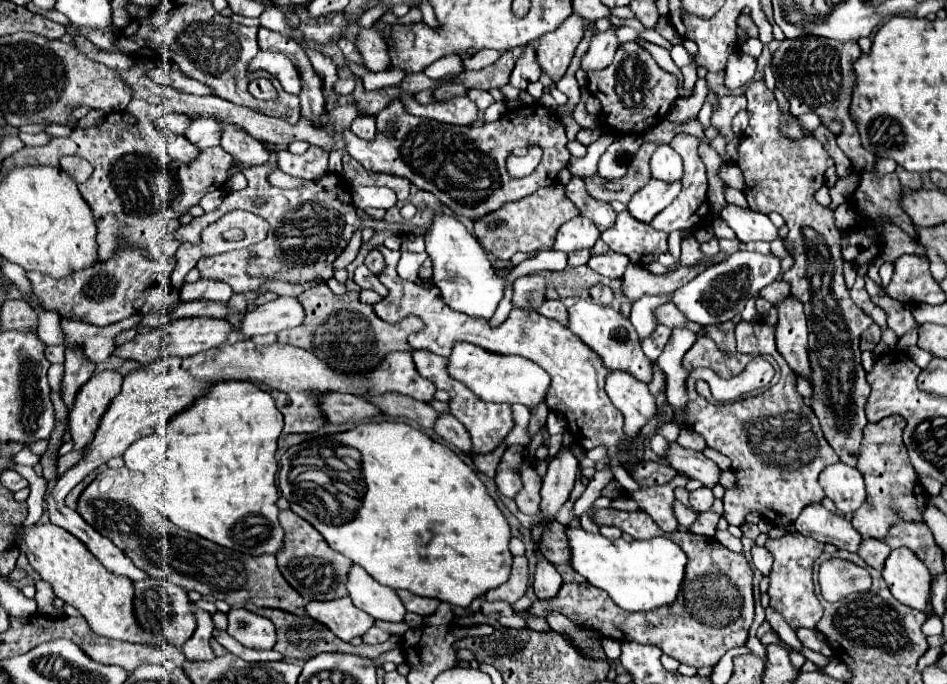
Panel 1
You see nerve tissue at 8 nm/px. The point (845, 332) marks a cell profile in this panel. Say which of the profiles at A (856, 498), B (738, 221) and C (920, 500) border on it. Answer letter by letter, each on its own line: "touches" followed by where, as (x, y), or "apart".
A: touches (846, 463)
B: touches (758, 211)
C: touches (860, 443)

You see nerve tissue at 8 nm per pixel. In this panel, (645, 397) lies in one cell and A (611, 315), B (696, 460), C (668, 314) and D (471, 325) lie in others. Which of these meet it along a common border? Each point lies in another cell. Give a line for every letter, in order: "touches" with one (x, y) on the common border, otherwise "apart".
A: touches (630, 374)
B: apart
C: apart
D: touches (616, 408)

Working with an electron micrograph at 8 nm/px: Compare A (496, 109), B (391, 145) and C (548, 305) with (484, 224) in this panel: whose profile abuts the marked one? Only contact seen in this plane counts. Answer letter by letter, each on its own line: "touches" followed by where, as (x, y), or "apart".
A: apart
B: touches (516, 200)
C: apart

